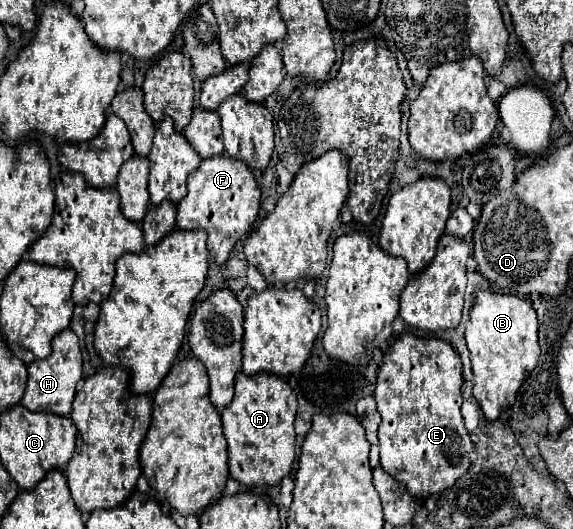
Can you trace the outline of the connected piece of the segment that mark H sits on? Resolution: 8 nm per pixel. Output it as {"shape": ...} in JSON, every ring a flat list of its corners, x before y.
{"shape":[[64,330,52,340,52,354,44,360,36,360,28,366,28,384,22,404,32,412,50,412,58,416,70,416,76,396,76,384,82,380,82,352,78,336,72,330]]}

